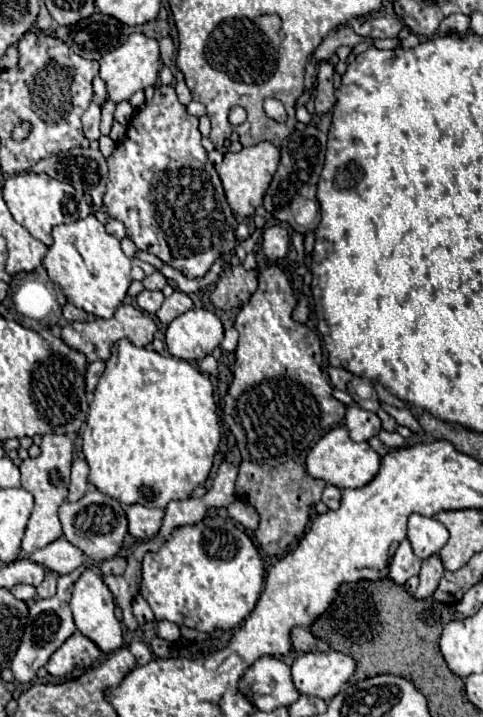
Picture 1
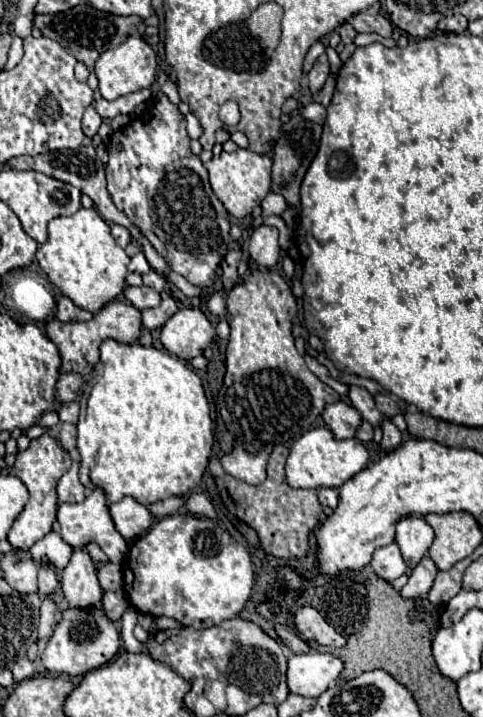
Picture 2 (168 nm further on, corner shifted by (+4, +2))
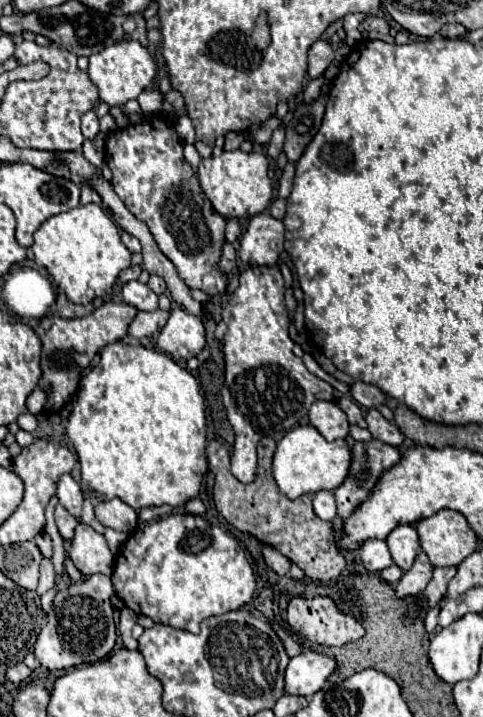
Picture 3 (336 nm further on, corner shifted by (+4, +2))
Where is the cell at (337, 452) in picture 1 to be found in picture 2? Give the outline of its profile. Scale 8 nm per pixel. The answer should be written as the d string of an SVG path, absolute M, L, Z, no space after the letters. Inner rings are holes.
M316 427L298 437L286 459L286 481L294 489L320 489L320 487L334 487L340 489L344 481L352 479L356 473L366 469L368 465L368 451L358 439L344 439L338 441L326 427Z

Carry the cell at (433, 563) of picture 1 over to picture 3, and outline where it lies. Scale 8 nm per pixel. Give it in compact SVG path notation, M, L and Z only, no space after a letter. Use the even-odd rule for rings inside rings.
M424 551L418 553L414 565L410 571L406 571L402 575L402 579L398 581L398 587L396 587L396 595L398 597L410 597L410 595L418 595L426 589L426 585L430 583L432 579L432 565L428 561L428 555Z

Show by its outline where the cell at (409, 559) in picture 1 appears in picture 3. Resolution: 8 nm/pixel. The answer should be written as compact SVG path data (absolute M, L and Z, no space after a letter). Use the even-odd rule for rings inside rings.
M368 539L368 541L360 547L360 555L362 555L364 567L366 567L368 571L374 571L374 573L378 573L378 571L394 565L386 541Z

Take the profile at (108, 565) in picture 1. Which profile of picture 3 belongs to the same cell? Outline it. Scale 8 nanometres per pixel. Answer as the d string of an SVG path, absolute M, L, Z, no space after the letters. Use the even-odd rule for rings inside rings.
M90 575L84 581L70 583L66 589L58 591L48 615L46 627L40 631L34 645L34 655L50 671L62 671L86 663L96 663L112 651L112 599L114 587L110 575Z

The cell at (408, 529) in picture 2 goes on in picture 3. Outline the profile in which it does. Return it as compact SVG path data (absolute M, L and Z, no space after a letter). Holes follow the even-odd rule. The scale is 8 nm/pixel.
M400 525L396 527L388 537L386 543L390 547L394 563L402 569L408 571L416 559L416 553L420 551L420 537L414 525Z

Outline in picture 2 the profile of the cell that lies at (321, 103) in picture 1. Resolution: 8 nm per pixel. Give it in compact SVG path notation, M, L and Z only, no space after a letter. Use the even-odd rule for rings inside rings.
M322 53L322 55L314 61L314 67L312 67L310 73L308 73L308 81L310 81L310 91L312 91L312 93L318 93L318 91L322 89L326 77L328 77L328 71L330 71L330 69L328 69L328 55Z

